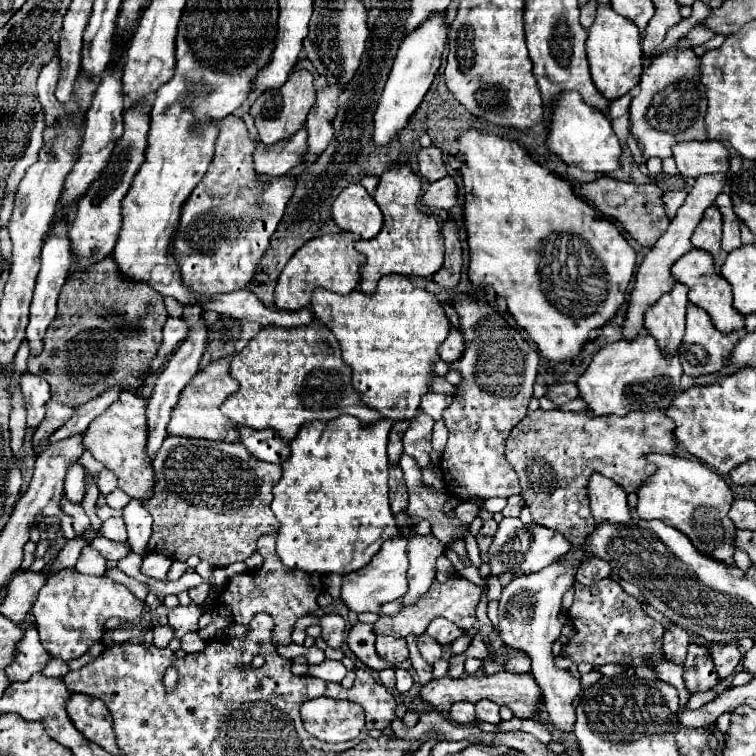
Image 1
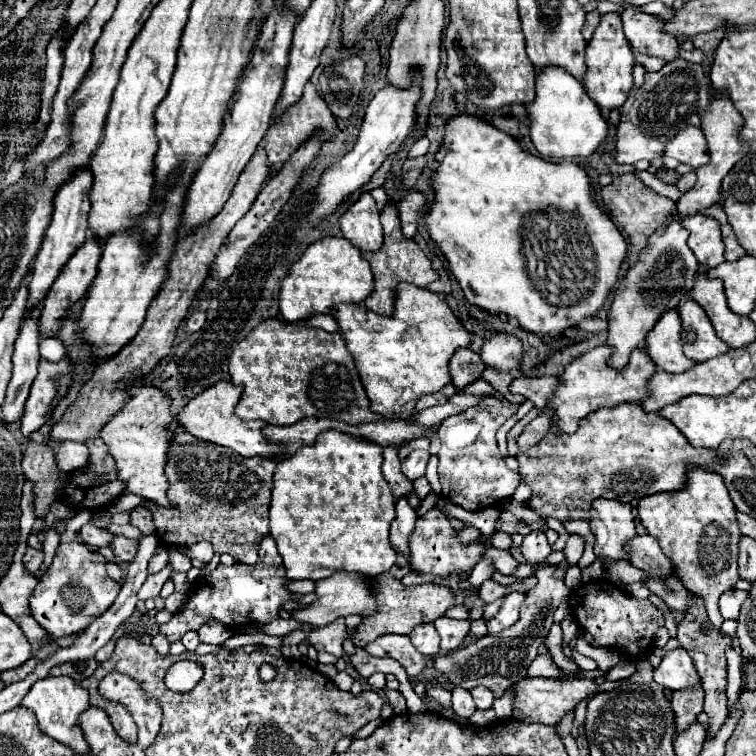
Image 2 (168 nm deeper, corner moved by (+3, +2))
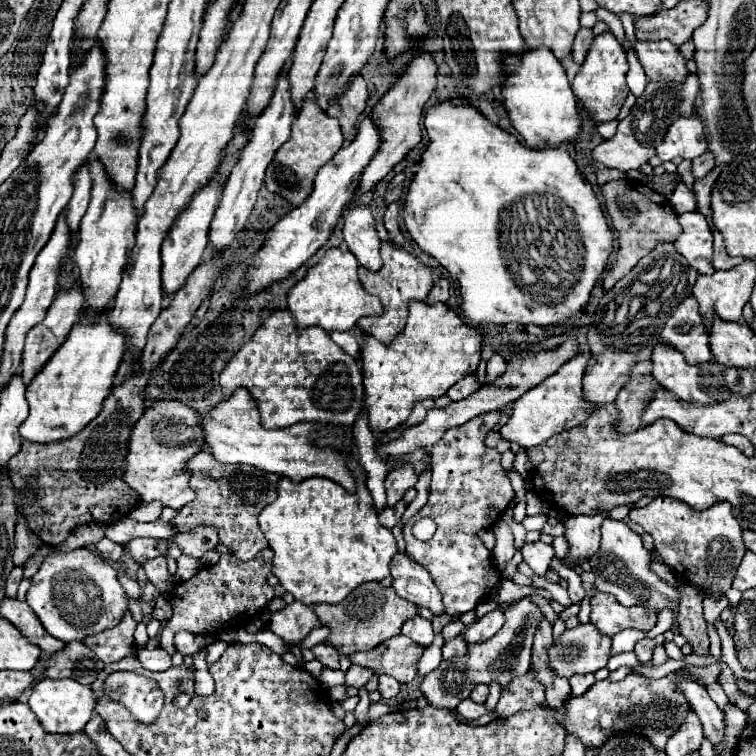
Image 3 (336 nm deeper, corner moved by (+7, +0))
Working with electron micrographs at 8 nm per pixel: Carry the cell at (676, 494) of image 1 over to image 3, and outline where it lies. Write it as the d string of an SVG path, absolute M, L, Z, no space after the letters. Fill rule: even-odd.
M654 498L644 508L634 508L630 520L638 522L644 532L654 538L654 550L666 566L670 566L684 582L700 588L702 592L728 592L736 568L746 552L742 528L732 516L730 504L714 504L704 512L692 512L680 500ZM688 578L688 580L686 580Z

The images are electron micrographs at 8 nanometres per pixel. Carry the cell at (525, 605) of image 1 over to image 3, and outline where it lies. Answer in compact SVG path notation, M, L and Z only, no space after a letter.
M494 610L494 612L488 612L484 618L476 620L470 628L464 630L464 642L466 644L478 644L478 642L486 642L490 640L504 624L504 612L500 610Z

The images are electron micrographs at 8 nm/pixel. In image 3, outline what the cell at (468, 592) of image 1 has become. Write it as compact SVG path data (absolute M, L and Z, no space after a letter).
M380 582L362 584L360 588L356 588L356 592L352 592L352 596L348 596L348 600L344 600L344 604L316 604L314 610L318 620L330 628L330 636L324 642L346 656L354 652L368 652L384 640L400 634L404 620L418 614L412 602L396 596L392 586L384 588Z

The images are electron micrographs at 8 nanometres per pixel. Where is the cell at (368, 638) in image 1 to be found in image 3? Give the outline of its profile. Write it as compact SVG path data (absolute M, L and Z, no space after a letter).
M350 666L350 670L346 672L346 682L344 686L354 686L354 688L362 688L370 676L374 676L374 672L368 672L366 668L360 668L360 666Z

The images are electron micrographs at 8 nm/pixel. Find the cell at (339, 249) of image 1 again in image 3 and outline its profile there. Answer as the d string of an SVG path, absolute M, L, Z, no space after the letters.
M330 248L324 258L308 270L306 278L302 284L296 284L292 292L288 294L288 310L292 316L298 320L300 328L308 326L322 326L326 332L334 330L352 330L352 326L362 318L362 316L378 316L382 314L384 306L380 300L360 286L358 280L358 260L354 258L352 252L342 250L342 248Z

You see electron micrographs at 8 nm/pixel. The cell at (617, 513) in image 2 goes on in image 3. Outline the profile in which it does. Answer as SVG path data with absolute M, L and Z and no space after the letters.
M604 520L602 524L602 544L600 550L590 558L592 572L596 576L596 588L600 592L612 594L624 606L642 606L654 612L664 608L676 610L680 604L680 594L660 576L650 570L652 554L642 546L642 538L628 528L626 522Z

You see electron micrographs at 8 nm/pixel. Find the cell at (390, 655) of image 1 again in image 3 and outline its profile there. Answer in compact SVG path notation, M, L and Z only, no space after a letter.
M394 636L368 652L356 652L350 656L352 664L372 670L374 674L390 674L400 684L408 684L416 678L416 664L424 648L408 636Z

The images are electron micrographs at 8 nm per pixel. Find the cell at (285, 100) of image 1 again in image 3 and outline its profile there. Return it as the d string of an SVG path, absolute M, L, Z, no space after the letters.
M312 98L306 100L304 108L300 110L298 118L292 124L292 136L278 148L274 162L266 170L266 178L264 178L266 188L286 198L294 208L300 206L312 192L312 184L318 168L334 158L334 154L342 148L342 142L344 140L338 120L324 114Z

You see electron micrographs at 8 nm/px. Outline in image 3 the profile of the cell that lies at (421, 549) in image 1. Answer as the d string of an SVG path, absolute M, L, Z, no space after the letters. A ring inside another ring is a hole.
M488 412L484 416L478 416L464 426L450 428L444 438L430 448L432 484L428 502L404 526L408 556L430 572L450 616L474 610L478 602L490 598L490 594L496 592L502 580L498 568L492 564L490 552L476 536L478 530L496 524L504 514L502 510L514 498L510 478L500 466L500 452L484 444L486 434L498 420L500 412ZM424 516L436 522L436 534L428 542L416 540L412 533L414 523Z

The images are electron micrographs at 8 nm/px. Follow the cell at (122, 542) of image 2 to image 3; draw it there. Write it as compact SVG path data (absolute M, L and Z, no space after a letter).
M136 538L136 540L128 542L124 548L126 548L126 552L128 552L138 564L144 564L144 562L150 560L150 558L162 556L162 552L158 550L158 542L156 542L154 538Z

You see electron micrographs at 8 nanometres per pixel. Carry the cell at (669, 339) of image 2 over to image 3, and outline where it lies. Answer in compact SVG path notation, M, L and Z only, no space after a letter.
M658 344L654 346L654 352L652 352L652 376L658 380L658 384L670 392L676 394L678 400L684 400L684 402L694 402L694 404L702 404L702 406L710 406L710 404L718 404L718 402L724 402L732 396L730 388L726 386L726 380L724 380L724 370L720 364L716 364L714 360L708 360L700 366L690 366L686 364L686 360L680 356L680 352L672 352L672 348L664 346L664 344Z

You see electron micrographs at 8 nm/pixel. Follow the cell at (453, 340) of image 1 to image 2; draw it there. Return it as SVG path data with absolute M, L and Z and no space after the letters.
M458 348L450 360L450 376L456 388L462 388L474 380L480 378L484 372L484 362L480 362L480 356L472 352L470 348Z

